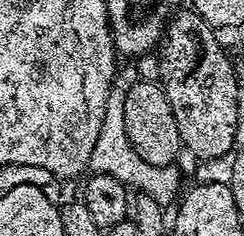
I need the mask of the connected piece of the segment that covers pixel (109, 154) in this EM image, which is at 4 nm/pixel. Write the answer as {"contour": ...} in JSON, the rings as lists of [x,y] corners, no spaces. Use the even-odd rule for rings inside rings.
{"contour":[[[120,63],[114,70],[111,88],[108,89],[107,104],[104,108],[103,125],[99,128],[98,139],[92,148],[89,170],[92,173],[115,176],[116,179],[128,185],[141,186],[142,193],[145,193],[162,207],[174,205],[180,197],[183,185],[181,186],[181,172],[176,163],[171,165],[151,165],[137,152],[127,137],[127,128],[124,123],[124,101],[127,100],[127,93],[141,80],[138,68],[133,64]]]}

